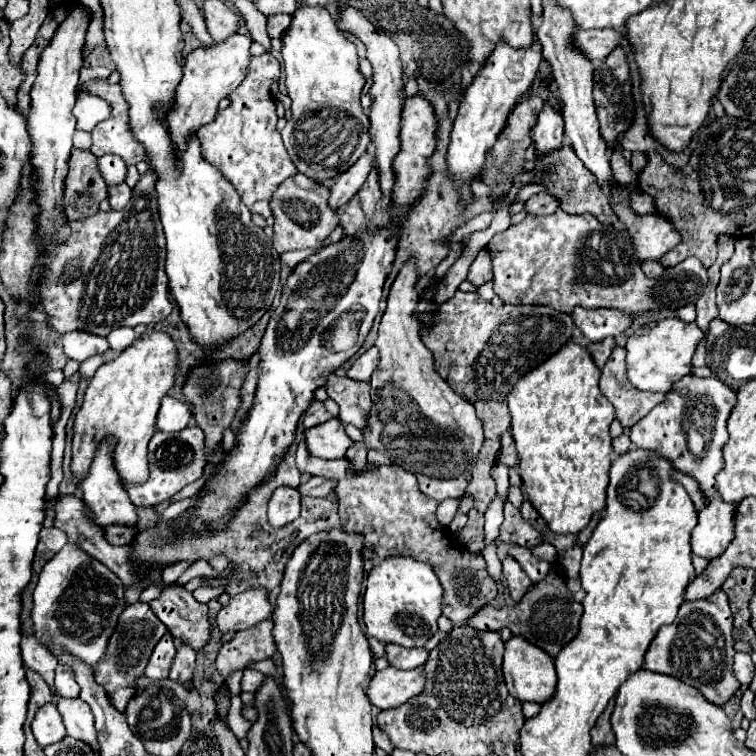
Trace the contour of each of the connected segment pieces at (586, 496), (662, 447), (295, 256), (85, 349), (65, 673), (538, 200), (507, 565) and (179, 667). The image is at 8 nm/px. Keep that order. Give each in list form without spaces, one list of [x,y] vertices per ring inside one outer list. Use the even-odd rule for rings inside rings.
[[[569,342],[539,368],[527,372],[507,396],[509,412],[513,416],[511,434],[517,444],[523,492],[527,492],[529,502],[555,534],[579,534],[591,522],[593,514],[601,514],[605,510],[613,452],[609,426],[615,412],[611,402],[599,390],[599,374],[601,370],[593,364],[587,348]]]
[[[693,374],[683,376],[683,380],[679,380],[679,384],[675,384],[675,388],[671,388],[671,392],[665,394],[663,404],[657,404],[643,420],[639,420],[639,424],[631,428],[629,438],[639,448],[651,448],[661,456],[667,456],[667,460],[673,462],[675,470],[687,472],[689,476],[697,478],[703,494],[711,498],[717,492],[715,474],[723,468],[721,446],[727,442],[725,422],[731,414],[735,400],[735,390],[731,390],[717,378],[699,378]],[[691,430],[699,432],[705,440],[701,456],[693,454],[689,448],[687,432]]]
[[[321,248],[315,249],[305,249],[298,251],[284,252],[280,255],[280,262],[282,265],[287,265],[294,268],[297,264],[306,260],[309,256],[317,253]]]
[[[67,332],[61,336],[63,338],[63,348],[65,354],[73,360],[83,362],[89,356],[95,354],[103,354],[109,350],[109,344],[105,338],[99,338],[95,334],[87,334],[87,332]]]
[[[59,664],[55,668],[55,688],[59,696],[67,696],[67,698],[79,696],[79,684],[75,684],[75,674],[65,664]]]
[[[539,192],[525,202],[525,212],[533,216],[547,216],[547,214],[553,214],[557,208],[559,208],[559,202],[545,192]]]
[[[509,556],[503,560],[503,574],[507,578],[507,586],[509,586],[509,592],[511,592],[511,598],[515,602],[519,602],[527,592],[529,588],[533,586],[531,578],[519,568],[519,564]]]
[[[179,642],[175,660],[171,662],[169,678],[171,680],[179,680],[179,682],[191,680],[193,678],[193,668],[195,668],[195,658],[197,658],[197,652],[189,644]]]

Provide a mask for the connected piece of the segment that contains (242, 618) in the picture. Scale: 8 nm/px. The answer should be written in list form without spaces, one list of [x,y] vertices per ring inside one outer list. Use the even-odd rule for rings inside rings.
[[[253,588],[247,592],[241,592],[227,602],[215,618],[215,628],[225,632],[239,632],[245,628],[255,626],[261,620],[267,620],[273,612],[273,606],[265,594],[263,588]]]

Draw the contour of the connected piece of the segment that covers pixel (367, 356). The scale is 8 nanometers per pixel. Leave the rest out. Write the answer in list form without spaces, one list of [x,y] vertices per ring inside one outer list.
[[[371,346],[365,354],[361,354],[357,360],[353,360],[353,364],[347,368],[347,376],[353,380],[361,380],[361,382],[369,382],[373,370],[377,368],[379,362],[379,354],[377,348]]]

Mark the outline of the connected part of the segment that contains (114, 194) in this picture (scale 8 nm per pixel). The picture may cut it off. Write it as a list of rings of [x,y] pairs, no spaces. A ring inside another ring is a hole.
[[[117,184],[117,186],[109,186],[109,204],[113,210],[121,210],[131,202],[131,188],[127,184]]]

